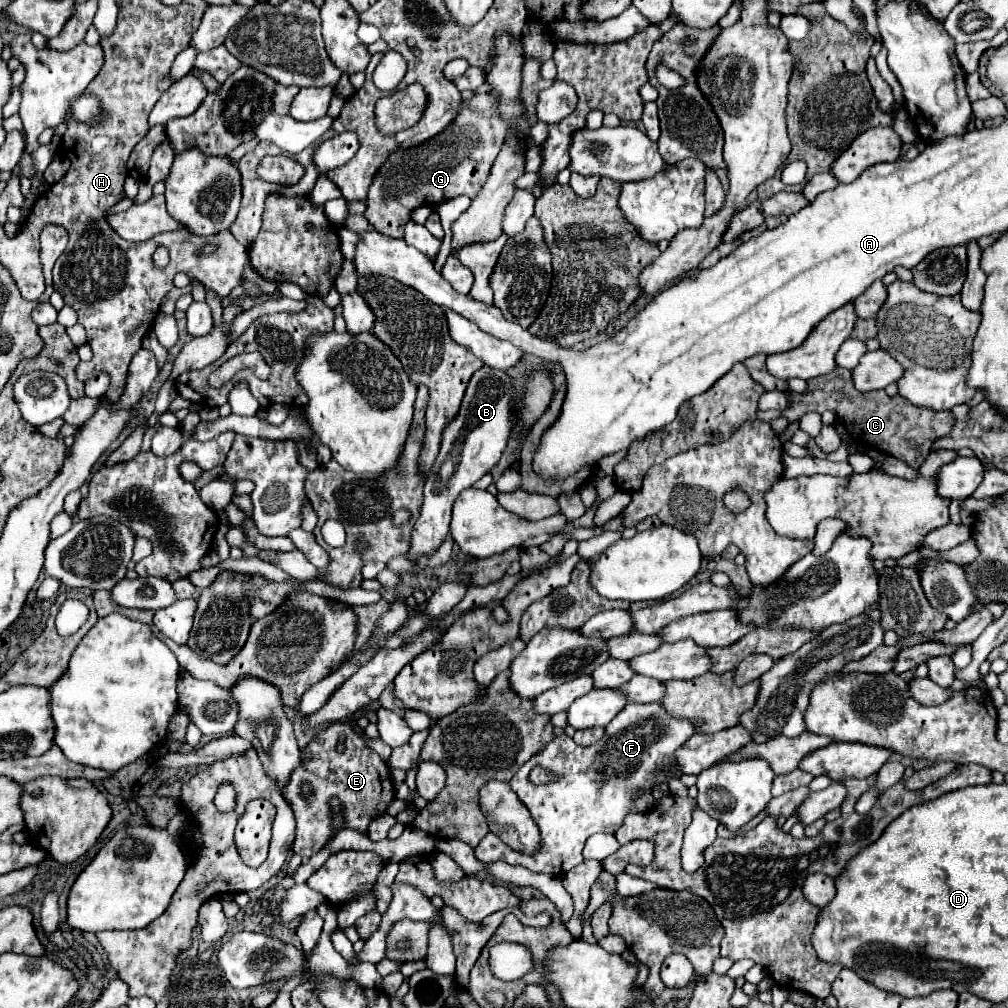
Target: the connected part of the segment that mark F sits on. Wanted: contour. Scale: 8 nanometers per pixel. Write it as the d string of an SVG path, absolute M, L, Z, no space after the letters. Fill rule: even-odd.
M626 704L606 726L604 738L588 748L578 746L568 736L556 736L510 780L512 790L518 794L518 798L524 798L526 808L540 828L540 850L534 854L512 850L490 832L476 846L476 858L482 864L502 860L506 864L524 866L536 874L550 874L554 878L568 874L574 866L584 862L584 842L592 834L614 834L620 828L626 814L634 810L634 800L642 794L642 788L652 788L670 778L666 776L670 770L676 770L674 778L682 776L680 766L676 766L674 752L694 732L694 722L668 716L660 704ZM536 764L556 772L560 776L558 784L534 786L528 780L528 774Z

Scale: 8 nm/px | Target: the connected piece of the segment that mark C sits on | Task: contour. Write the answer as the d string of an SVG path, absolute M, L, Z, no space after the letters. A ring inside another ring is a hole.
M834 368L826 376L812 378L808 382L808 394L792 394L792 406L782 412L788 422L800 420L806 412L836 412L844 420L844 428L850 438L858 444L894 456L914 470L920 468L924 458L930 452L930 446L936 438L948 434L954 426L954 414L948 410L928 410L922 406L912 406L902 396L888 396L884 390L876 392L858 392L852 384L852 372L844 368Z

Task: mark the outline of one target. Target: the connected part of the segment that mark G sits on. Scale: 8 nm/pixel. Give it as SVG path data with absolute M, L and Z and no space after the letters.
M476 94L470 100L464 100L460 104L458 116L440 132L436 134L436 138L430 138L428 142L422 142L420 146L410 146L404 150L396 150L388 156L388 160L384 162L384 166L380 166L380 170L376 172L376 178L372 180L372 186L368 190L368 198L366 198L366 212L364 218L380 232L390 234L394 238L402 238L404 236L404 226L410 220L410 214L418 208L418 206L434 206L440 204L444 200L452 200L460 194L468 194L470 198L476 198L480 188L484 186L490 168L500 152L500 144L504 144L504 138L508 134L508 126L500 120L498 116L498 102L492 94Z

